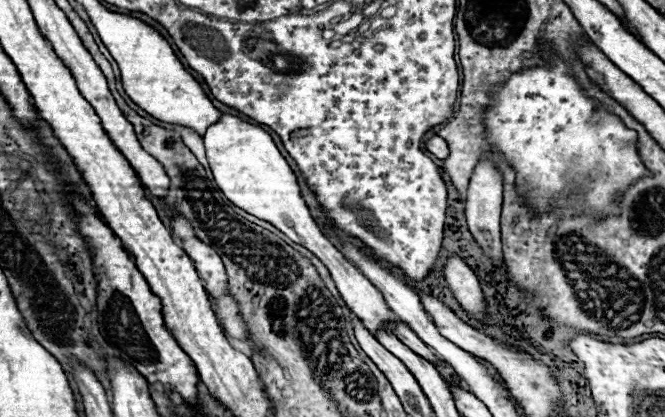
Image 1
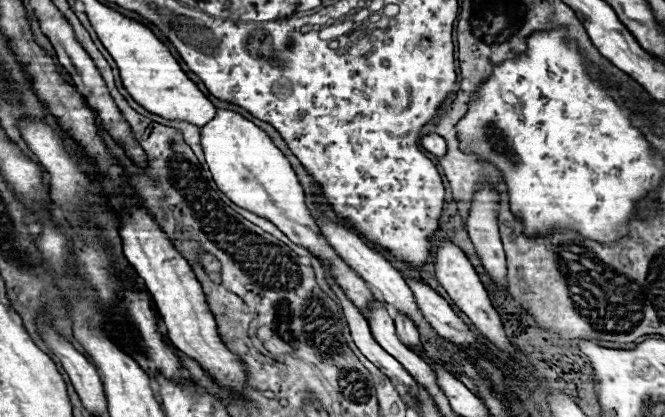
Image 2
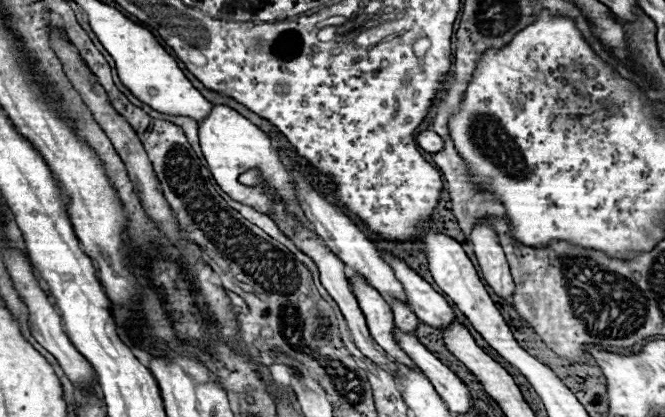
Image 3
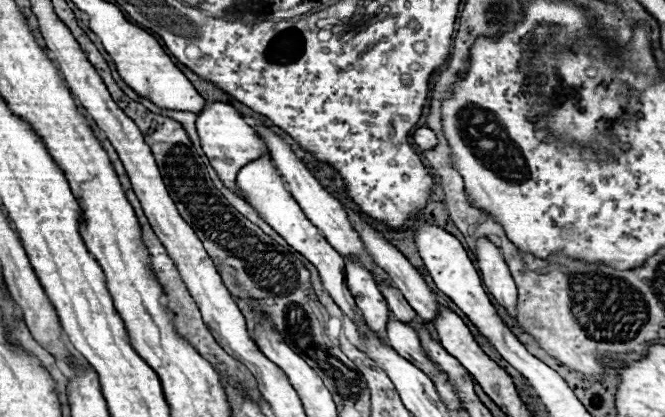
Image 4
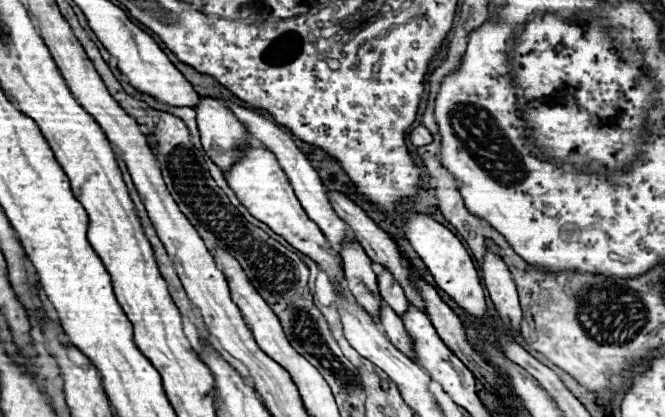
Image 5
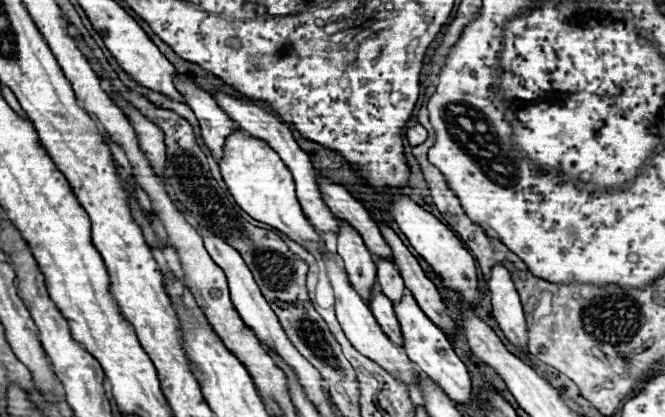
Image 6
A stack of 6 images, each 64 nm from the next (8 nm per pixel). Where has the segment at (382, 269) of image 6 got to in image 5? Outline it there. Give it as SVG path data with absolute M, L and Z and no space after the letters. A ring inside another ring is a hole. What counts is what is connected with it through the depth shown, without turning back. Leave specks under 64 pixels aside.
M384 268L380 274L378 274L378 286L380 286L380 296L382 300L386 300L386 304L390 304L394 308L396 314L402 314L406 310L406 296L404 296L404 290L402 286L394 280L392 272L388 268Z

